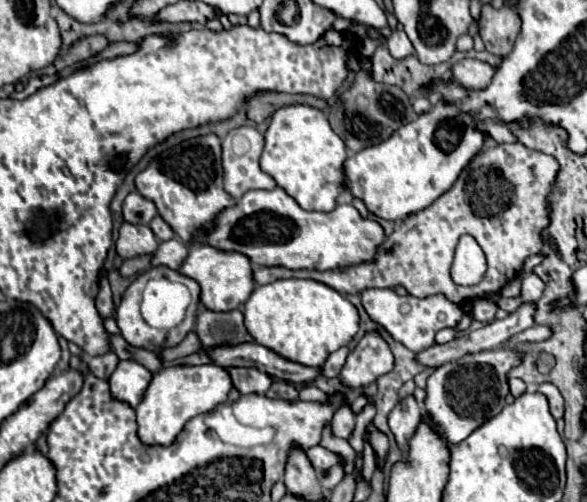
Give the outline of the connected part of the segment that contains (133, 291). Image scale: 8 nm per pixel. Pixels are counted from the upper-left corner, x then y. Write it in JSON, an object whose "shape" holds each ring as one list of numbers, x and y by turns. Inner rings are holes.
{"shape":[[159,265,159,267,151,267,151,269,147,269,147,271,143,271,143,273,139,273,139,277,127,287,127,291,123,293,123,299,121,299,121,305,117,307,117,325,119,325,119,329,121,329,121,335,125,337,125,341,129,343,129,345,133,345,133,347,141,347,141,349,149,349,149,351,161,351,161,349,165,349,165,347,173,347,173,345,177,345,179,341,183,341,183,337,193,329,193,325,195,325,195,315,197,315,197,305,199,305,199,283,197,281,193,281,191,277,185,277,185,275,181,275,179,271,173,271,173,269,169,269,169,267,165,267,165,265],[161,277,167,277,169,281,179,281,179,283,183,283,183,285,187,285,187,289,191,291,191,297,193,297,193,301,191,301,191,305,189,305,189,309,187,309,187,315,185,315,185,319,183,319,183,323,179,325,179,327,175,327,175,329,155,329,155,327,151,327,149,323,145,323,143,321,143,317,141,317,141,313,139,313,139,303,141,303,141,293,143,293,143,289,145,289,145,285,147,285,147,281,149,279,161,279]]}

